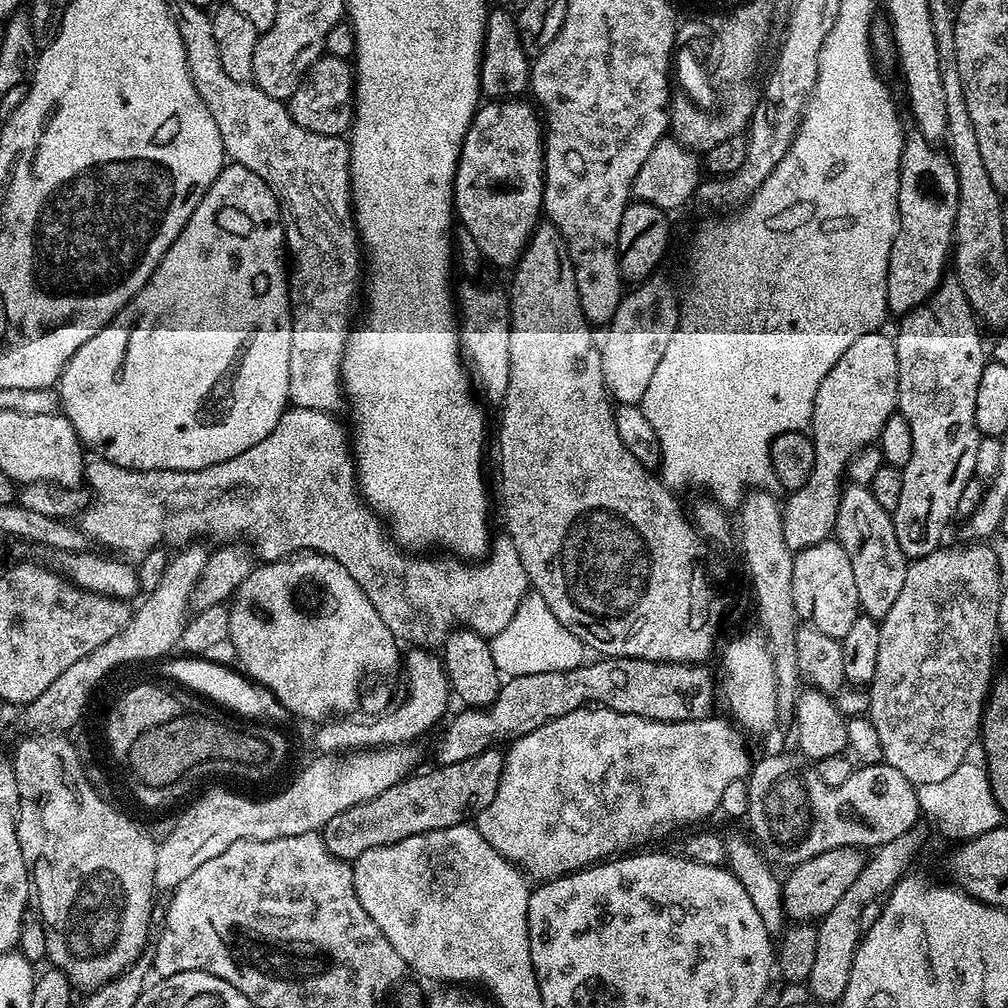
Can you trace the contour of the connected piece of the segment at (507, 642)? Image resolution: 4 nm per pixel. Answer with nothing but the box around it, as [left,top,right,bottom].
[489,592,586,678]

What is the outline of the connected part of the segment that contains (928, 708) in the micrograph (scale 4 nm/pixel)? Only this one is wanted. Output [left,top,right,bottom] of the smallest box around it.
[867,542,1001,786]

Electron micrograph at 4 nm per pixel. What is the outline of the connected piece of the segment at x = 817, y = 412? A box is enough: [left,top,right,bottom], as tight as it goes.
[782,330,899,554]

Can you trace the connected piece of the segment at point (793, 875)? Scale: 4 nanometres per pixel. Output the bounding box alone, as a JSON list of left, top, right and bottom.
[782,848,865,922]

